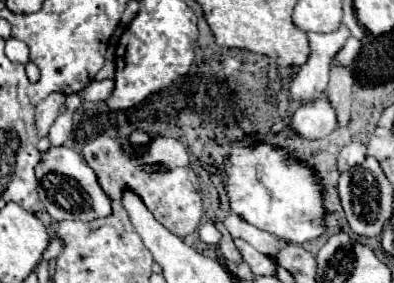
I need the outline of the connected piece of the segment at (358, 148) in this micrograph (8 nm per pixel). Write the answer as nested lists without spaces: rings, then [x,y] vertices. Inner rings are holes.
[[[351,142],[351,144],[347,144],[347,146],[341,150],[341,154],[339,154],[339,158],[337,158],[337,168],[339,168],[341,172],[347,172],[347,170],[351,170],[353,166],[363,164],[365,158],[367,158],[367,144],[363,144],[363,142]]]

